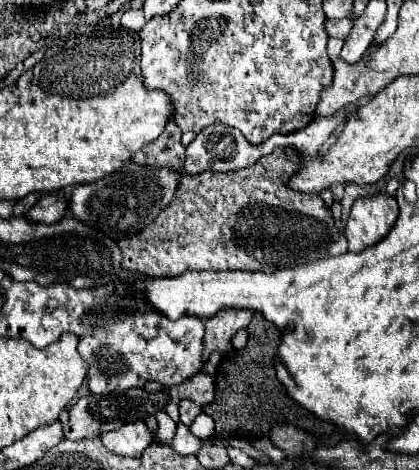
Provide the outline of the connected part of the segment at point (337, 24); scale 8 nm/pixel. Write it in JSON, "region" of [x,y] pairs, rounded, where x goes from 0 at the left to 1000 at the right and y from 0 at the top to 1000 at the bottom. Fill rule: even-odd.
{"region":[[[778,38],[778,68],[783,68],[783,77],[802,77],[802,81],[821,85],[831,77],[835,60],[840,60],[840,51],[835,51],[831,38],[821,38],[821,43],[788,43],[788,38]]]}

